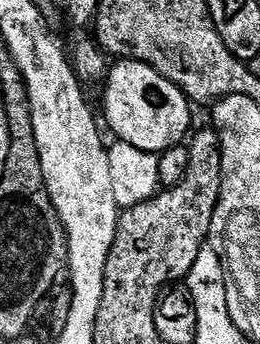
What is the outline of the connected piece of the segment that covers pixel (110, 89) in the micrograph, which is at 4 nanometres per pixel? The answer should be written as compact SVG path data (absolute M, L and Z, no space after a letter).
M123 59L114 64L108 68L103 88L105 119L117 134L116 138L127 145L135 145L135 149L154 153L178 146L194 126L191 100L175 84L167 81L167 77L151 69L151 65L137 59Z

